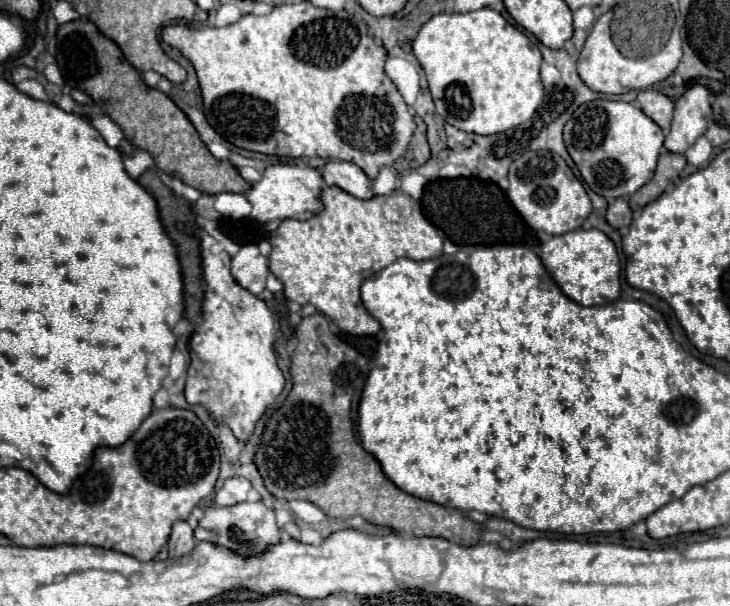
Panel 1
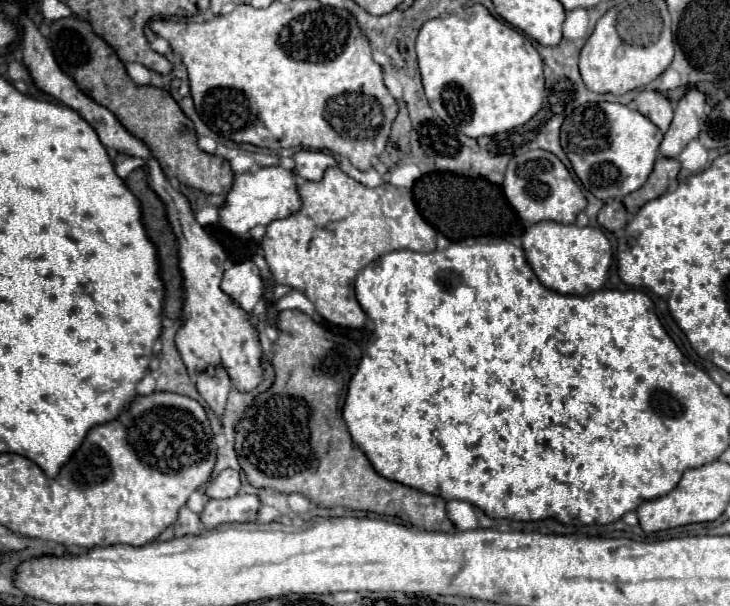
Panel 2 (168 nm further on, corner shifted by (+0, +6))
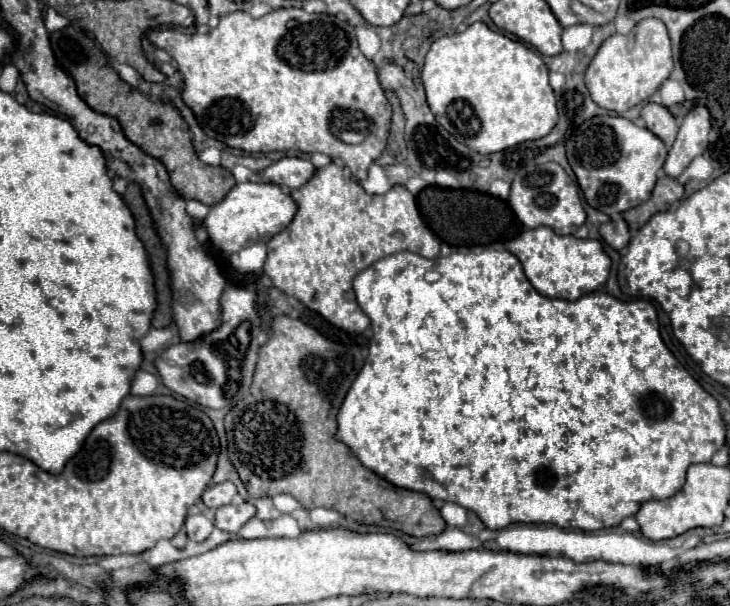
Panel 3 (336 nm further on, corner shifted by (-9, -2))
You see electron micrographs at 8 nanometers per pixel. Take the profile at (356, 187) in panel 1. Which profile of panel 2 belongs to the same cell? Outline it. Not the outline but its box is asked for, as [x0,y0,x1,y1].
[293,149,339,181]

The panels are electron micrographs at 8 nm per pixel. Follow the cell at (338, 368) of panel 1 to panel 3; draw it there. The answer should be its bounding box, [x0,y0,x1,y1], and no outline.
[226,294,446,537]

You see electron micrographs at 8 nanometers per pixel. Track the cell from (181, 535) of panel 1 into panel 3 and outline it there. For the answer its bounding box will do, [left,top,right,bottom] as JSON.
[184,513,214,541]

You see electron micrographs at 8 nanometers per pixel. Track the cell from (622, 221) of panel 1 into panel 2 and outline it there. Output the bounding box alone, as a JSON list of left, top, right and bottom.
[597,199,627,231]

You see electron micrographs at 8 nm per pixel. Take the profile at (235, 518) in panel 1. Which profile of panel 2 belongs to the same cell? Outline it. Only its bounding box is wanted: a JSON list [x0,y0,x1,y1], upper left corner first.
[201,493,261,529]

